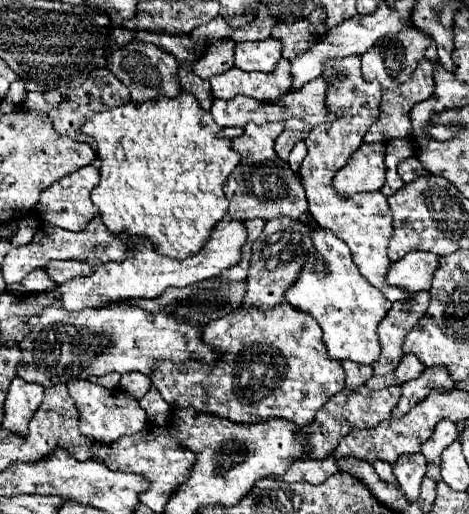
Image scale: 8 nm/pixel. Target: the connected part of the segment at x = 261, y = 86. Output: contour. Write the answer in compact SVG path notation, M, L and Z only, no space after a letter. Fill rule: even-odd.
M281 59L271 73L247 73L239 67L231 67L229 71L215 75L209 79L213 97L231 99L239 93L255 97L255 99L277 99L285 95L293 85L291 63Z

